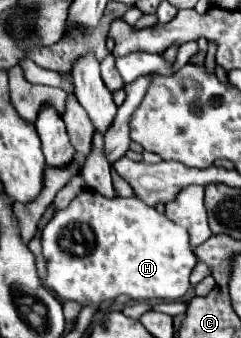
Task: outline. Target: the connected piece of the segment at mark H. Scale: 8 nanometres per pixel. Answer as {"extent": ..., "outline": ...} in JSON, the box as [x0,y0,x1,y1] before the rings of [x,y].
{"extent":[42,190,196,306],"outline":[[[82,190],[72,202],[68,208],[64,210],[58,210],[54,214],[54,218],[50,218],[50,222],[46,224],[44,232],[42,232],[42,254],[46,258],[46,264],[48,264],[48,278],[46,278],[46,284],[52,286],[56,290],[56,294],[62,298],[62,300],[74,300],[82,306],[98,306],[102,302],[108,302],[116,296],[130,296],[132,300],[178,300],[186,294],[186,290],[190,288],[190,272],[192,268],[196,266],[196,256],[194,256],[194,250],[190,246],[190,236],[186,234],[186,230],[182,230],[182,226],[170,222],[164,214],[156,212],[152,206],[146,206],[142,200],[138,198],[122,198],[122,196],[116,196],[116,198],[106,198],[102,194],[98,194],[96,190]]]}

